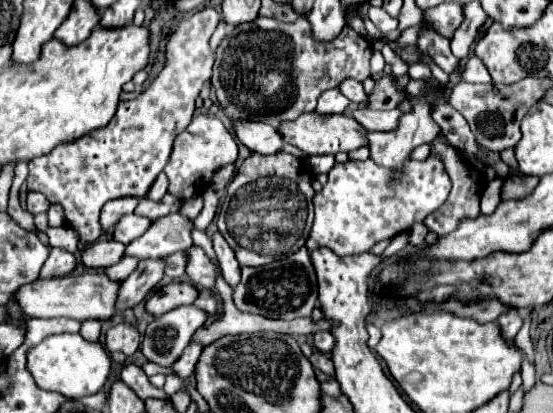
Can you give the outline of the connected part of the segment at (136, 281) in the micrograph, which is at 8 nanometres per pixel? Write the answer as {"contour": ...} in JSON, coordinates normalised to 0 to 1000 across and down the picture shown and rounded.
{"contour":[[[264,625],[253,630],[246,654],[221,683],[217,692],[217,755],[242,746],[250,731],[257,731],[271,702],[286,692],[286,683],[297,668],[300,625]]]}

